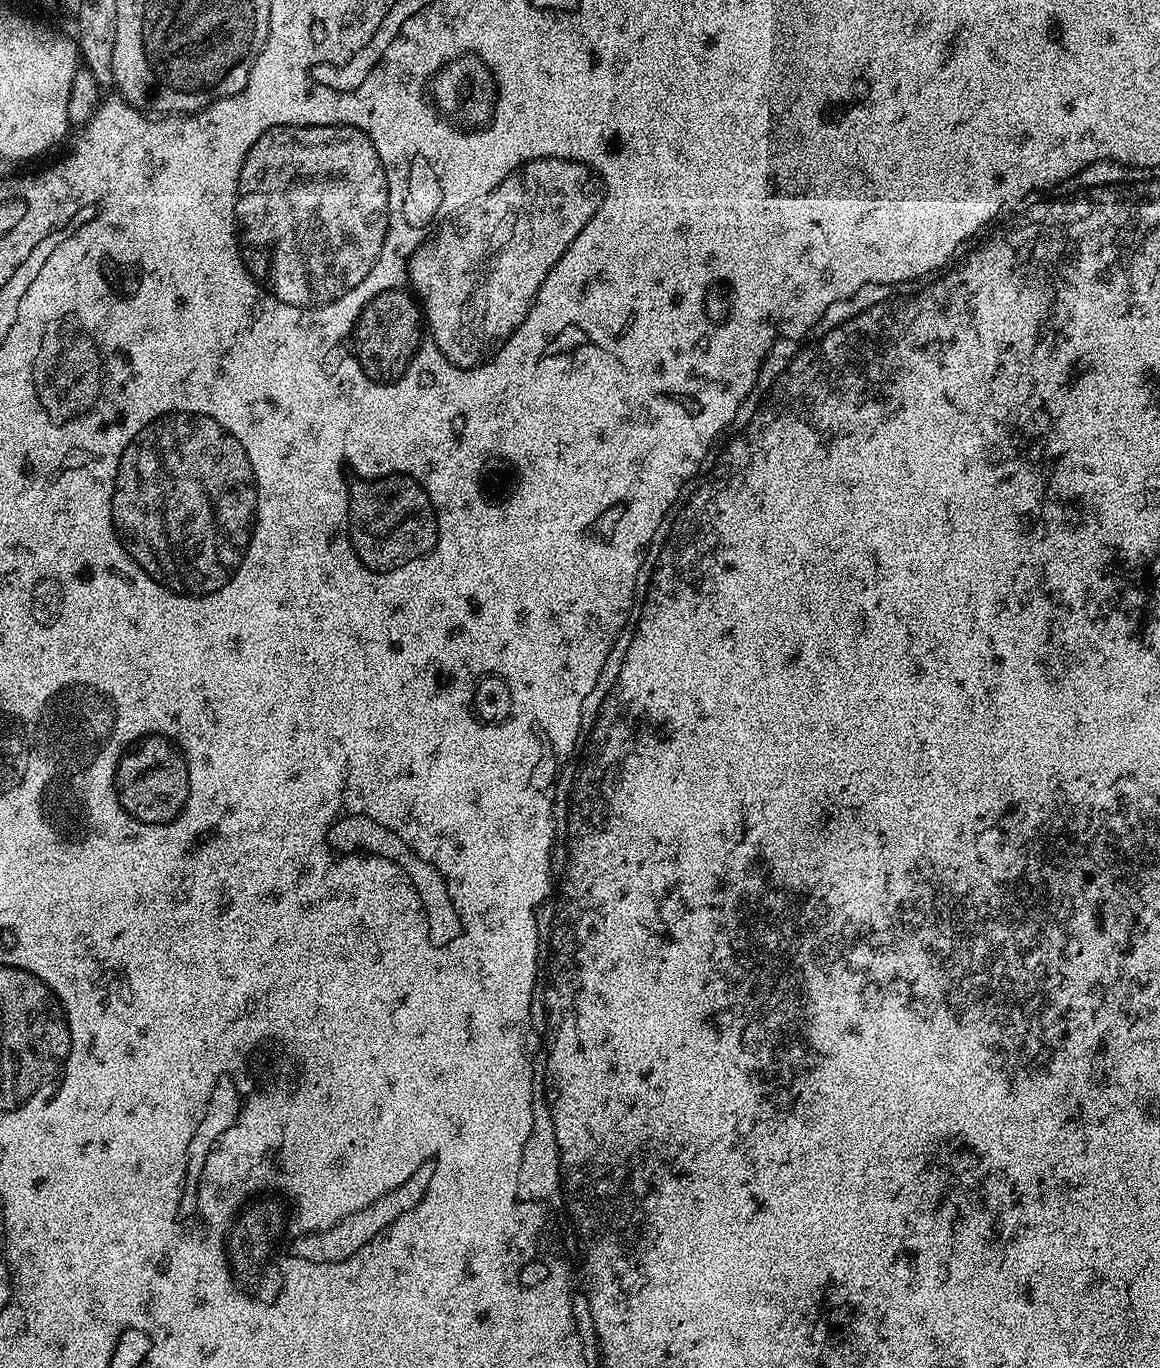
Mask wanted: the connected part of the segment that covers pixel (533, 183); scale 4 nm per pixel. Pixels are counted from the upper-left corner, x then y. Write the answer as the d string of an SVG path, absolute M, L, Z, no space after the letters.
M551 156L545 160L531 160L529 164L523 164L505 178L501 184L494 190L490 190L482 198L470 202L460 212L448 217L435 229L434 235L419 244L416 253L408 259L408 279L410 288L418 297L418 303L422 309L422 315L425 320L420 324L424 328L424 336L432 340L432 348L436 348L436 353L448 368L456 368L456 372L481 372L483 368L488 368L488 364L496 364L500 360L500 352L512 344L512 328L516 328L518 322L526 318L526 314L531 310L532 303L536 301L536 296L540 292L540 287L546 282L546 278L551 274L552 268L560 261L562 254L578 238L582 226L594 218L600 203L604 201L604 189L602 181L591 168L581 164L579 160L559 160Z

